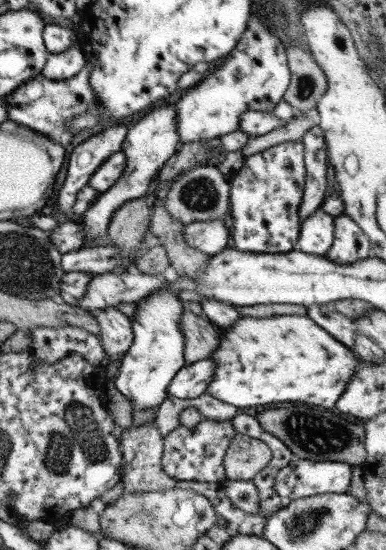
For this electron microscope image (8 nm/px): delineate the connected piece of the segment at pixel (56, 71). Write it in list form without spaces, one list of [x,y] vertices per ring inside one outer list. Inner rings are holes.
[[[77,44],[62,53],[48,54],[40,74],[46,79],[70,79],[84,67],[84,63],[84,55]]]

